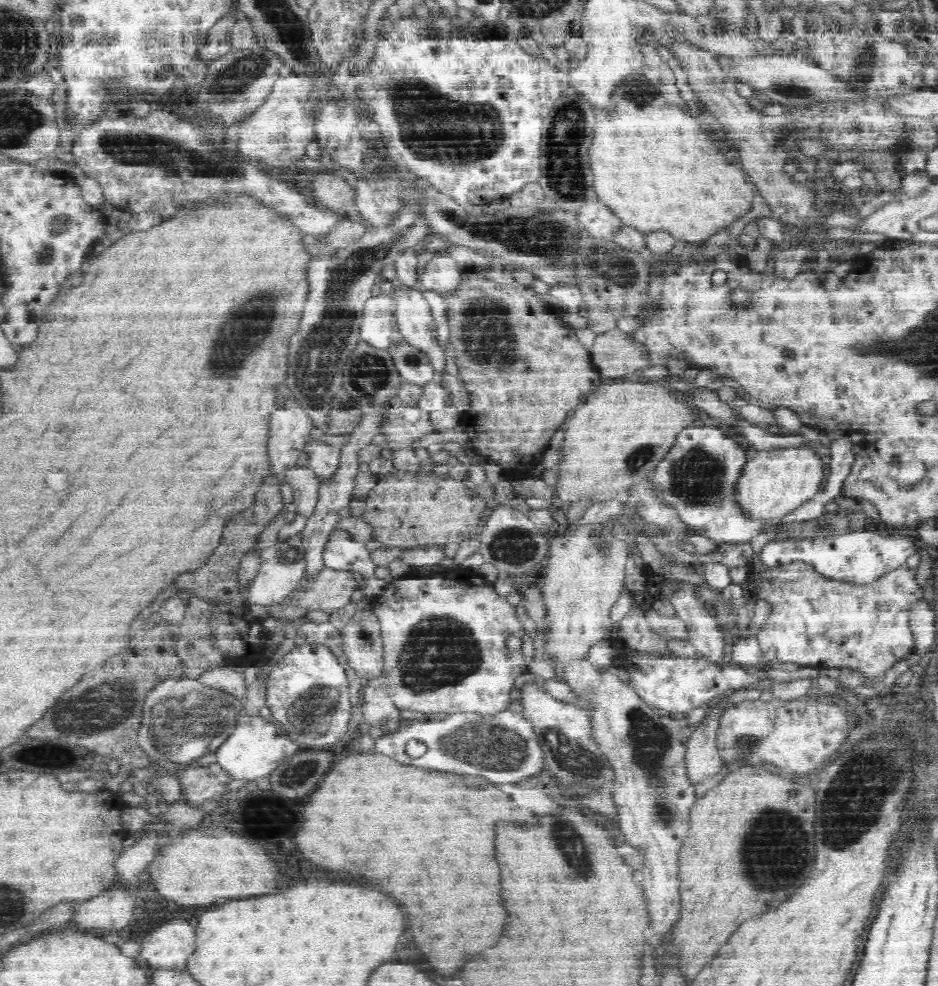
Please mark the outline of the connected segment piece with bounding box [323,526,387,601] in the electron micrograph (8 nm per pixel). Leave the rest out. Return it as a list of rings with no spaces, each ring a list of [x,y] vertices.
[[[334,526],[324,550],[326,567],[350,571],[359,571],[366,581],[367,598],[376,599],[382,588],[387,586],[383,579],[374,576],[376,564],[372,562],[372,552],[366,548],[366,542],[360,542],[345,528]]]

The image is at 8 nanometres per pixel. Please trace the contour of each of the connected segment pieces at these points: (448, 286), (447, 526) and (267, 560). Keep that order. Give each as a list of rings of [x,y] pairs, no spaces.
[[[441,253],[435,257],[436,260],[432,260],[426,268],[426,272],[422,274],[422,286],[428,288],[428,290],[438,290],[442,294],[450,294],[450,292],[458,292],[460,288],[460,270],[458,266],[454,264],[452,257],[446,256],[445,253]]]
[[[392,470],[387,477],[379,477],[376,487],[368,494],[361,518],[374,526],[374,536],[385,547],[415,548],[439,541],[457,542],[477,537],[477,526],[487,516],[484,498],[479,498],[467,482],[426,473]]]
[[[292,535],[286,540],[279,541],[274,546],[264,548],[260,554],[260,570],[255,581],[247,591],[240,590],[245,597],[246,605],[258,604],[262,606],[273,603],[283,604],[284,600],[295,592],[306,577],[306,558],[301,545],[301,536]]]

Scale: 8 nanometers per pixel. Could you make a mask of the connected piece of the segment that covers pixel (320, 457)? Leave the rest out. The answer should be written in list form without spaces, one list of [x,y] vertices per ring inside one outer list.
[[[313,440],[311,443],[307,442],[304,450],[309,454],[308,465],[322,484],[332,482],[340,468],[340,449],[320,440]]]

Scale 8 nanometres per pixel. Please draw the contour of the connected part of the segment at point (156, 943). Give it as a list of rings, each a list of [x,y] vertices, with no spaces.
[[[172,918],[160,926],[154,926],[141,942],[140,956],[148,960],[152,968],[156,966],[186,966],[188,956],[196,948],[196,928],[186,918]]]

